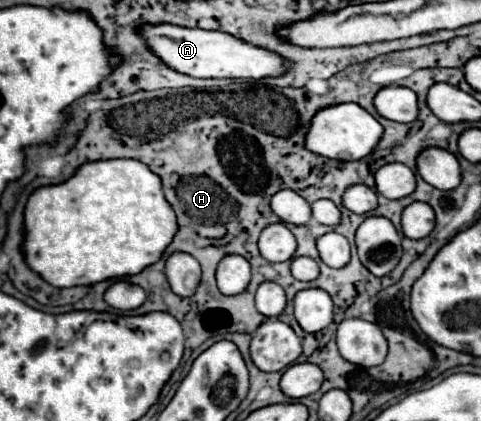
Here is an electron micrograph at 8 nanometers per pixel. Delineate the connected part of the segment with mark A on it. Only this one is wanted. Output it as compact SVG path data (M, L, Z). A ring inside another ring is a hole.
M159 23L153 27L141 27L141 37L149 43L149 49L155 55L161 55L163 63L169 63L173 71L181 71L191 77L237 77L237 79L263 79L281 73L281 57L257 49L253 45L241 43L241 39L231 37L219 31L205 31L205 29L187 29L179 25L163 25Z

